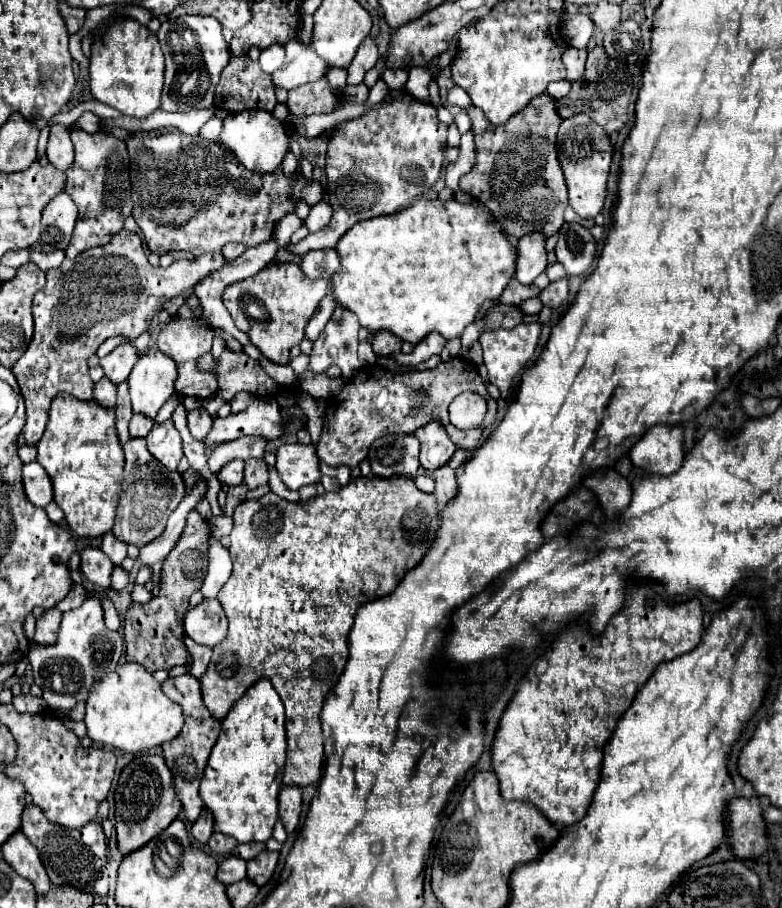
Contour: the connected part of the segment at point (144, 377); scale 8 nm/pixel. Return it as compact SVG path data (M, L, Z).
M156 348L144 352L128 378L134 412L154 418L164 402L174 394L176 378L178 370L172 358L166 358L166 354Z

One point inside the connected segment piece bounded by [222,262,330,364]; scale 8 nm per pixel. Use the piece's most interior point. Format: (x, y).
(272, 308)

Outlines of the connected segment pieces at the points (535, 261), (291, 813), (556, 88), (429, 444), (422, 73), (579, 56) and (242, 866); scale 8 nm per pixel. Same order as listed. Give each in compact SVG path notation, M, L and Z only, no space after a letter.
M532 232L518 240L518 262L516 262L516 280L522 284L532 284L538 274L548 266L546 236Z
M284 786L280 790L280 820L284 822L286 832L294 832L300 812L302 812L302 790L298 786Z
M558 80L558 82L550 82L546 92L548 92L550 96L554 96L556 100L560 100L560 98L564 98L564 96L570 92L570 86L572 86L572 84L566 82L566 80Z
M428 422L426 426L418 428L414 436L420 440L420 464L430 472L444 466L456 450L454 442L450 442L450 436L446 430L442 430L440 422Z
M416 66L416 68L412 68L408 74L410 74L410 78L408 78L408 82L406 82L406 92L412 94L416 100L428 102L428 100L430 100L430 98L428 98L428 82L432 80L432 76L428 74L428 70Z
M568 48L566 54L564 54L564 64L566 64L566 70L568 70L568 80L574 82L578 78L584 76L584 62L586 62L586 50L578 50L578 48Z
M230 856L224 862L220 862L220 866L218 866L218 880L222 884L228 886L228 884L244 880L244 878L246 878L246 862L242 858Z

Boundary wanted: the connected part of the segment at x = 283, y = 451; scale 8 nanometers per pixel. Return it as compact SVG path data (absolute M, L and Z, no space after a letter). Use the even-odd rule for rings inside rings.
M282 444L276 456L276 470L290 490L298 490L302 486L320 482L320 458L316 454L314 444Z

